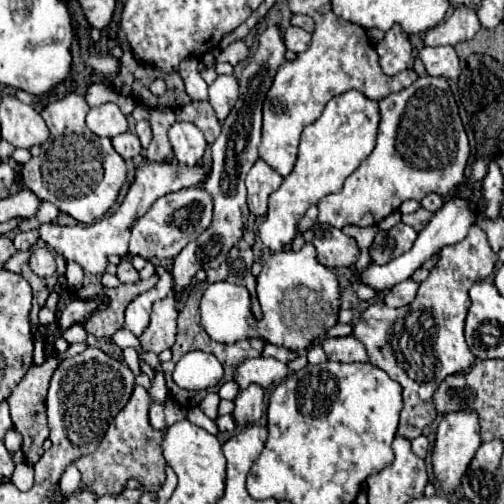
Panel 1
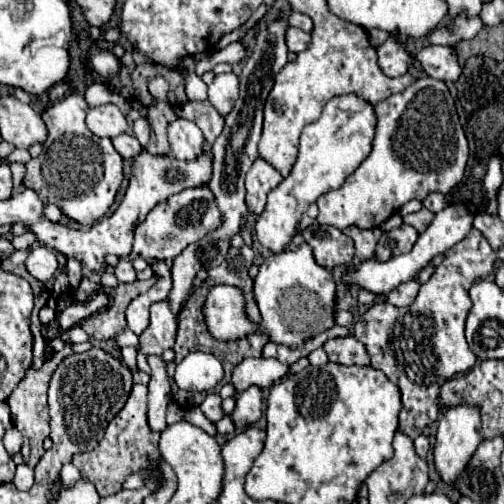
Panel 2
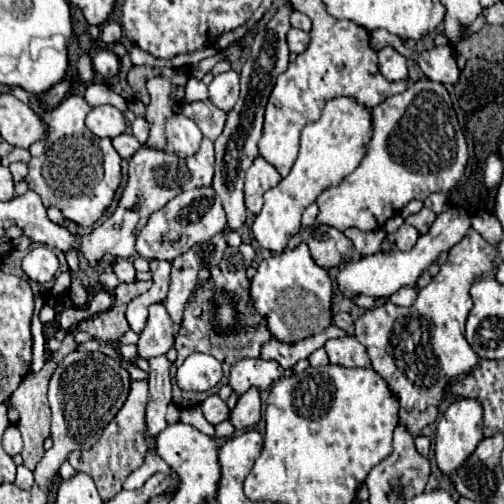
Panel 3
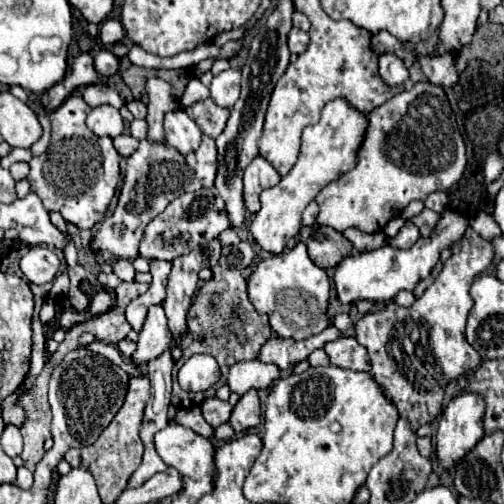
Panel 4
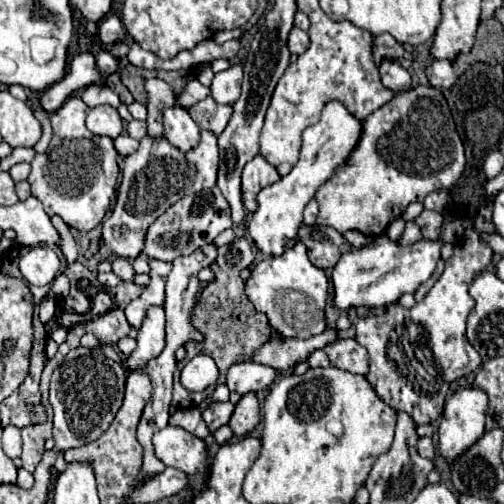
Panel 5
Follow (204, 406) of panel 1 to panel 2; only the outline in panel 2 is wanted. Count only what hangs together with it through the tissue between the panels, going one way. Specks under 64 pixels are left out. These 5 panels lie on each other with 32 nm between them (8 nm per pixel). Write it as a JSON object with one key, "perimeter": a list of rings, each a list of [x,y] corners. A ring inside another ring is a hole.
{"perimeter":[[[218,394],[206,396],[206,400],[200,404],[200,408],[202,408],[204,416],[206,416],[210,422],[214,422],[214,424],[226,416],[224,410],[222,410],[222,398],[220,398]]]}

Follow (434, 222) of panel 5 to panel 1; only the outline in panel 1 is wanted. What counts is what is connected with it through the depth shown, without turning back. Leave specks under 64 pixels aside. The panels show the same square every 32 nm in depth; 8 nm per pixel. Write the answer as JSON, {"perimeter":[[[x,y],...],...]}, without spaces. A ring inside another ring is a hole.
{"perimeter":[[[420,208],[420,210],[414,212],[414,214],[404,214],[404,216],[402,216],[402,222],[408,224],[408,226],[412,226],[416,232],[422,232],[432,216],[434,216],[432,212],[428,212],[426,208]]]}

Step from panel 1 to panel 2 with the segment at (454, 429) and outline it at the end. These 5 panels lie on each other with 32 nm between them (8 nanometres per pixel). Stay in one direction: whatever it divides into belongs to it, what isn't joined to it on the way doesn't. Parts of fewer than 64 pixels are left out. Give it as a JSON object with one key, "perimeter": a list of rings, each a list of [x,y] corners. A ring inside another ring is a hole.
{"perimeter":[[[458,404],[456,408],[448,408],[442,414],[442,418],[438,422],[438,430],[436,430],[434,464],[436,464],[436,470],[440,472],[444,482],[454,482],[460,476],[460,472],[464,470],[470,456],[476,452],[480,442],[482,442],[480,408],[476,408],[476,404]]]}

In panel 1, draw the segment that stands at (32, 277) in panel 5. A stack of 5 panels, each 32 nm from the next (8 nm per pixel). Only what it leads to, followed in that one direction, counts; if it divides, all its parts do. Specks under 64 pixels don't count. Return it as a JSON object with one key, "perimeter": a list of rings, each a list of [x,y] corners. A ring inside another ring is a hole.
{"perimeter":[[[32,253],[28,261],[28,266],[40,278],[50,278],[56,272],[54,257],[35,257],[34,253]]]}

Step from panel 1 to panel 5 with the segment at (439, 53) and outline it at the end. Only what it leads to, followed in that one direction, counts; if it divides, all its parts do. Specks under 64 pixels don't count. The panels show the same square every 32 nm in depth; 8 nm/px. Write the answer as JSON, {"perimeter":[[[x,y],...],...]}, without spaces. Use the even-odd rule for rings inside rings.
{"perimeter":[[[434,60],[434,62],[430,62],[430,66],[426,68],[426,76],[430,80],[430,86],[440,88],[440,90],[446,90],[456,82],[450,60]]]}

